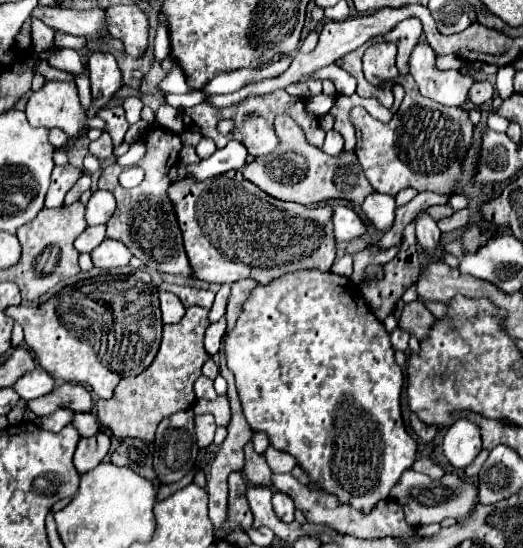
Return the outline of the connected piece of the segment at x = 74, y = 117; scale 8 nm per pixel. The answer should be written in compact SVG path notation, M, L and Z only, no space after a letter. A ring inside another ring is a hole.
M46 80L44 86L30 96L26 104L26 116L32 126L60 128L68 136L78 136L80 128L105 128L102 119L86 117L72 82Z

